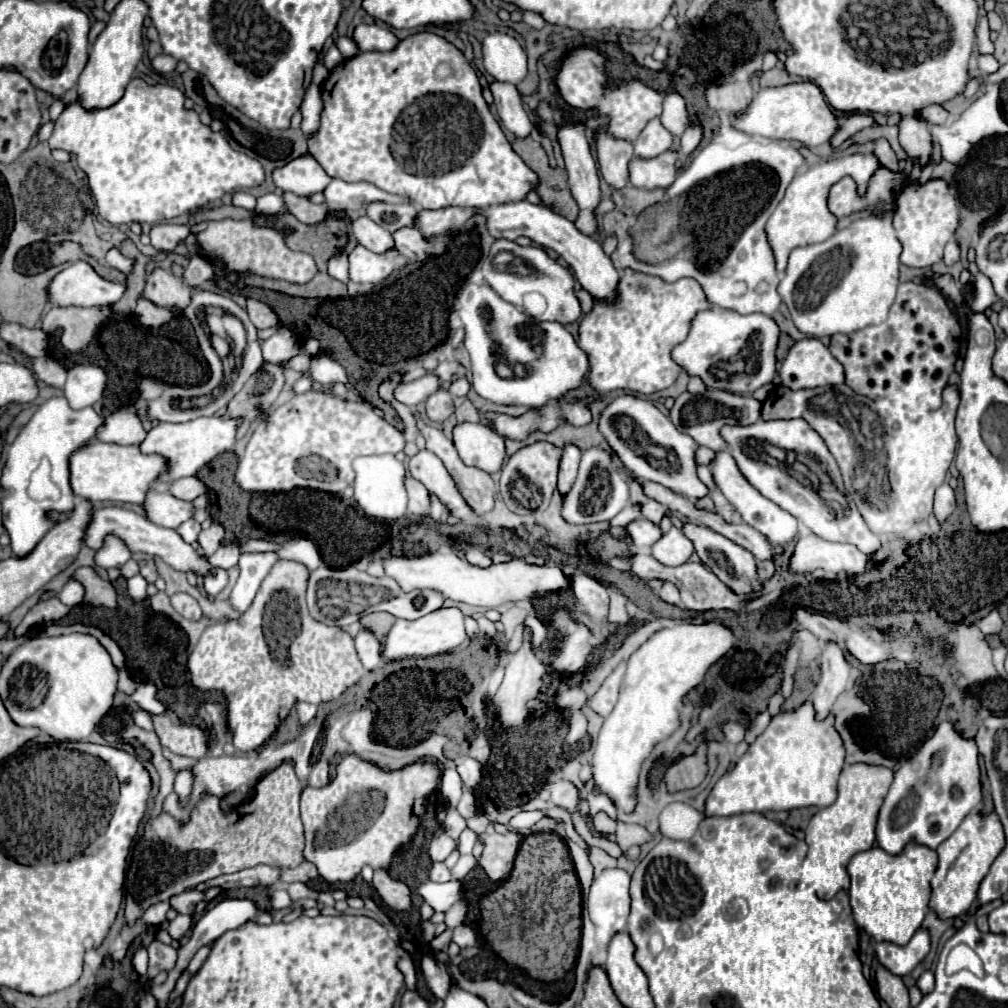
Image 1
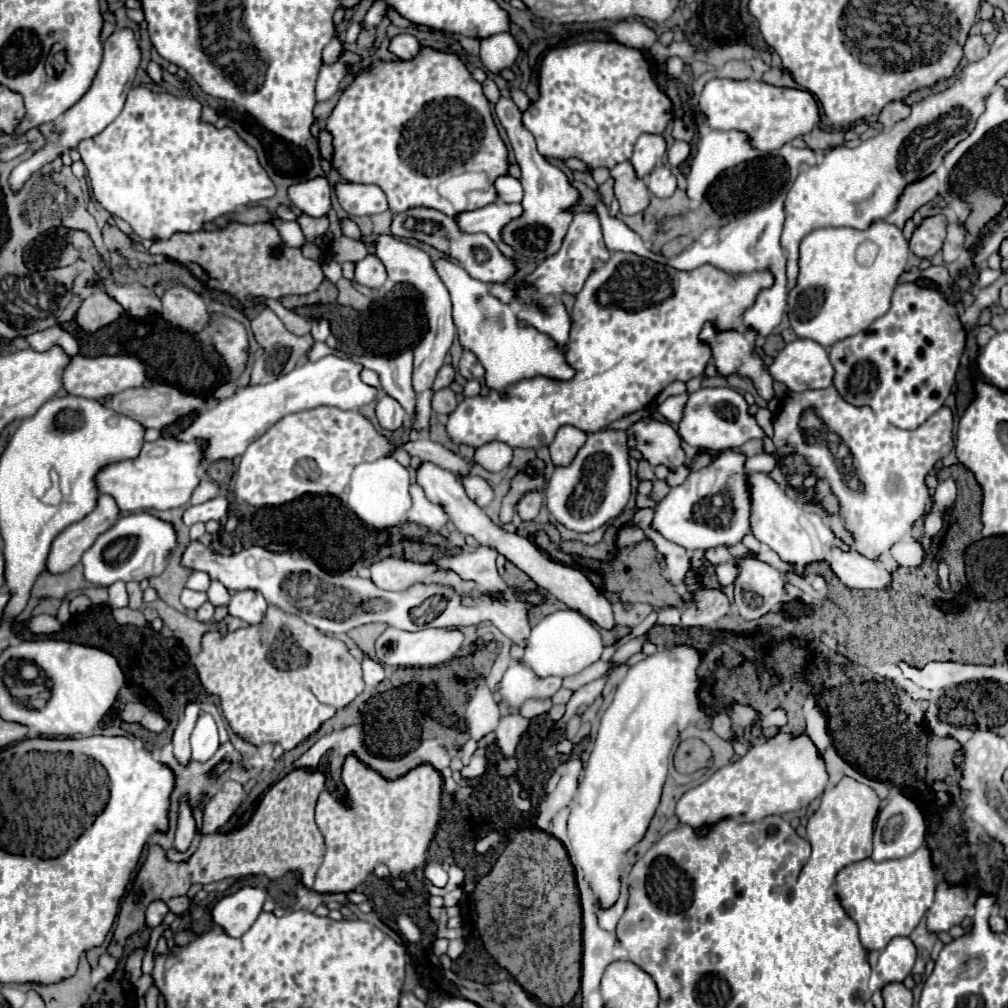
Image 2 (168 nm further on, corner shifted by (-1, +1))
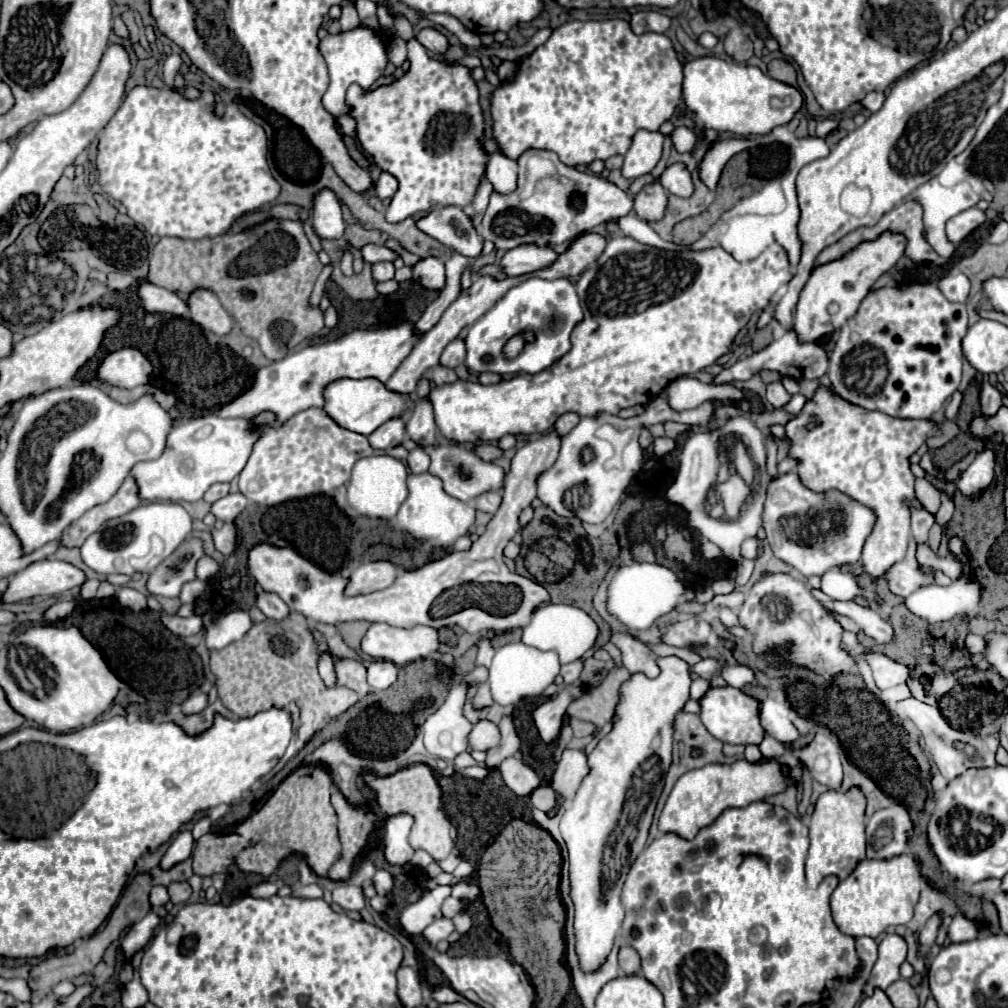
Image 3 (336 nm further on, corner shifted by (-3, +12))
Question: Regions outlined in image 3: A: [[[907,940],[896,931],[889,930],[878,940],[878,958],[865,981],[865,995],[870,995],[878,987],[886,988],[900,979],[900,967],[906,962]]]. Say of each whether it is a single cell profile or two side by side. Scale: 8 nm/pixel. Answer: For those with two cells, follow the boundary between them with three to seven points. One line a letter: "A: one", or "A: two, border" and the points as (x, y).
A: one

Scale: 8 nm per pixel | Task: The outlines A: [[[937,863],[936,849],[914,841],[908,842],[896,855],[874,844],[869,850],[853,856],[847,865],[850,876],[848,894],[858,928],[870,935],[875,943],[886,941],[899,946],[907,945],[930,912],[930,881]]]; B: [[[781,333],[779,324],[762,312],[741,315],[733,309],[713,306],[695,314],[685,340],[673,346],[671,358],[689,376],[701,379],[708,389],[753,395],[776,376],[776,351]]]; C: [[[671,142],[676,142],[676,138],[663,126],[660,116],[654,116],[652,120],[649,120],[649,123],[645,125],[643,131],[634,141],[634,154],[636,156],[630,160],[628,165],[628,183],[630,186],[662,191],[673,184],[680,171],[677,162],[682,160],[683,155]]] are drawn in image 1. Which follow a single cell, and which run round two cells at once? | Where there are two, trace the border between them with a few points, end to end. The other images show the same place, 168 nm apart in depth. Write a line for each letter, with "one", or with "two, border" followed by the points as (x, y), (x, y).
A: one
B: one
C: two, border (674, 147), (666, 149), (653, 157), (640, 157), (636, 155)

